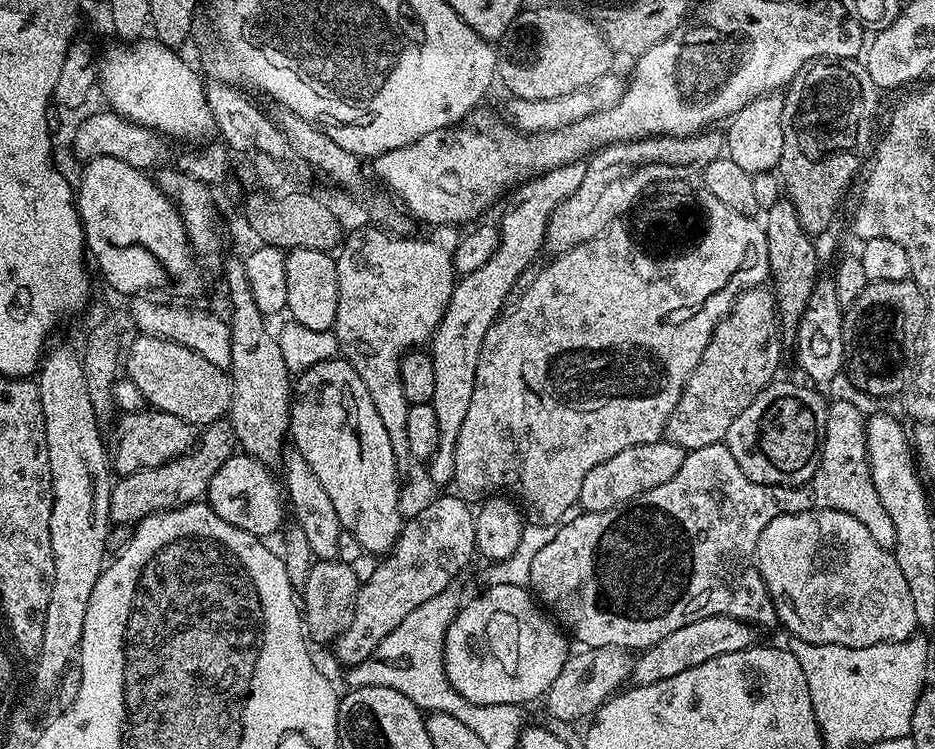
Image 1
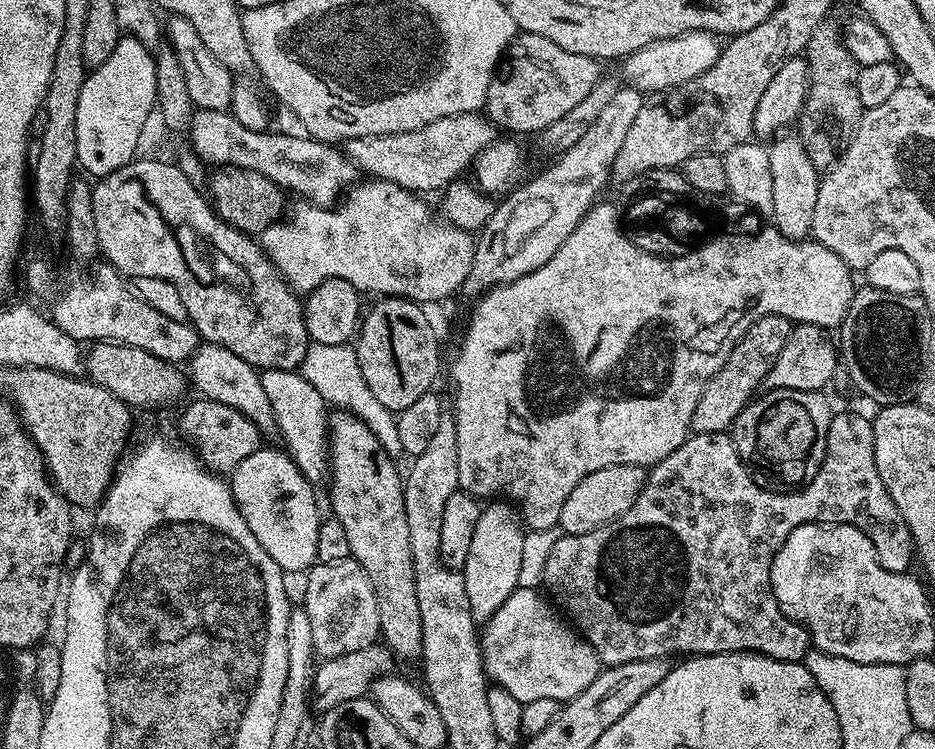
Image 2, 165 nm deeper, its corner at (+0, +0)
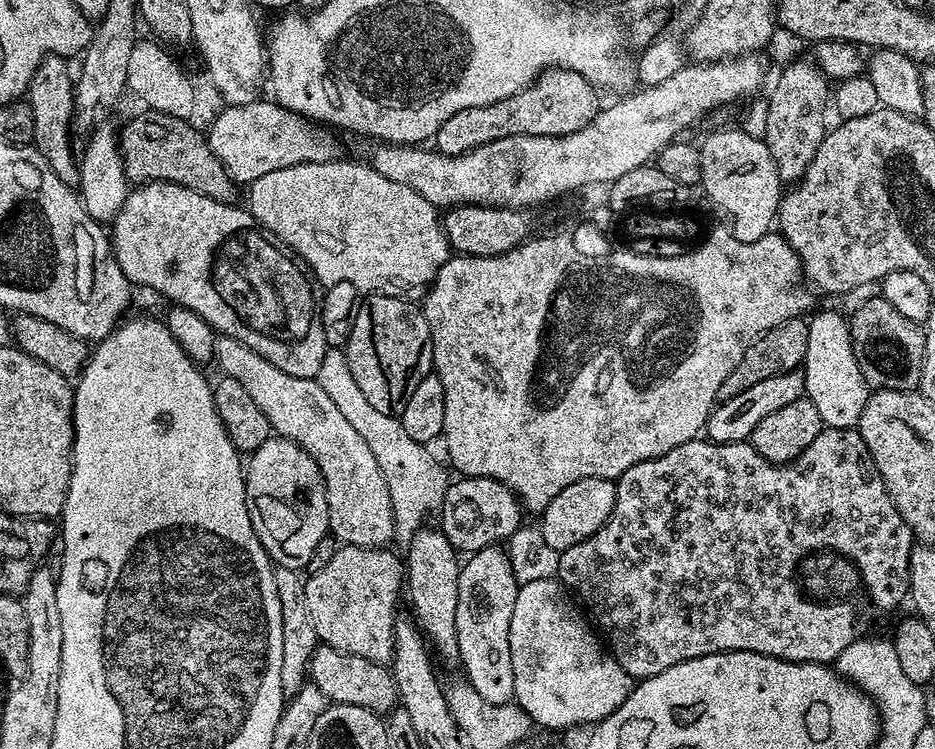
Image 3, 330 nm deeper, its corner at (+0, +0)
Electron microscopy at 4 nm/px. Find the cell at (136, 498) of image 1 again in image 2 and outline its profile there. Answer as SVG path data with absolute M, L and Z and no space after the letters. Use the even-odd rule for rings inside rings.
M203 398L189 399L183 405L184 413L180 416L180 432L191 445L200 463L210 472L230 474L250 454L262 447L262 433L260 428L246 414L234 410L234 406L222 406L222 402L205 400Z

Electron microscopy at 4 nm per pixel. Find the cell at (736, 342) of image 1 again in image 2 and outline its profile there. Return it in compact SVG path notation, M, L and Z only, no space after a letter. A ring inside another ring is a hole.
M763 316L758 318L742 334L742 338L730 350L730 358L710 378L706 390L702 390L702 398L698 398L698 406L694 406L692 432L728 432L738 414L761 391L766 374L770 374L770 366L786 346L786 338L790 338L793 321L781 316Z

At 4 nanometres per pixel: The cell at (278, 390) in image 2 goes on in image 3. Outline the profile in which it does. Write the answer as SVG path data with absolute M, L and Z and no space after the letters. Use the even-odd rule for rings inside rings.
M217 335L216 337L216 351L214 353L214 364L215 367L220 367L219 370L223 375L234 378L234 382L240 383L246 390L246 394L250 394L250 398L254 398L254 402L258 406L258 410L262 410L262 414L266 414L266 418L270 422L273 433L282 438L286 438L290 442L294 442L298 446L302 446L302 450L306 450L306 454L310 454L310 458L314 458L314 462L318 462L318 470L322 470L322 478L324 479L324 485L326 486L326 506L328 507L328 531L331 536L337 540L341 545L349 544L350 546L358 546L359 548L382 548L393 543L396 531L394 530L394 510L392 509L392 503L390 502L390 490L386 490L386 478L382 478L382 470L378 470L378 462L374 459L374 453L371 452L370 446L366 446L366 441L363 440L358 434L358 430L354 430L354 426L350 426L350 421L346 419L338 410L338 406L334 406L334 402L327 396L326 390L322 390L322 386L316 379L307 380L306 378L294 378L294 374L286 374L286 370L278 370L278 366L274 366L270 362L266 362L266 358L262 358L262 354L254 354L254 350L250 350L250 346L246 346L242 342L238 342L238 338L230 338L229 336Z

